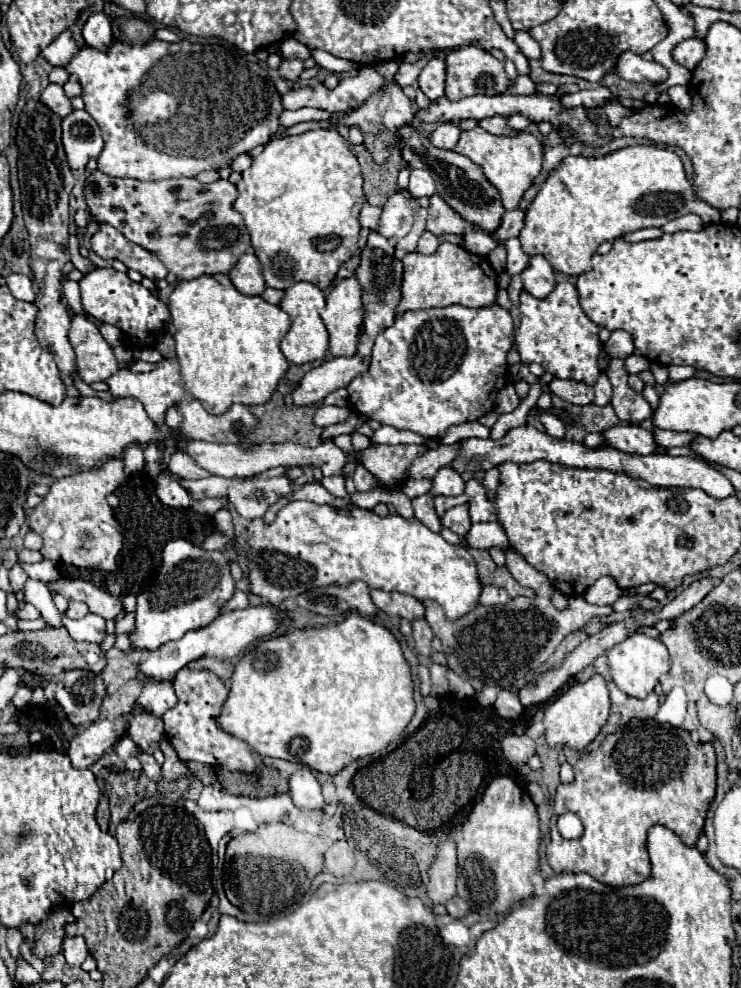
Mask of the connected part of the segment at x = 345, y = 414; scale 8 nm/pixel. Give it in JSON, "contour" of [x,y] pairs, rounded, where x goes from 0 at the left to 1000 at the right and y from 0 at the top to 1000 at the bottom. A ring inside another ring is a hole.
{"contour":[[[433,411],[425,419],[425,429],[428,431],[447,431],[447,429],[455,429],[455,427],[463,427],[468,425],[474,419],[471,413],[457,413],[457,411]]]}

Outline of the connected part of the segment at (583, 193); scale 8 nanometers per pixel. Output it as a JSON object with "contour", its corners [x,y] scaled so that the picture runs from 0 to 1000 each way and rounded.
{"contour":[[[849,148],[841,152],[833,152],[827,156],[811,158],[811,160],[789,160],[789,158],[765,158],[757,162],[757,166],[738,178],[735,186],[725,194],[722,202],[717,204],[709,221],[709,229],[700,237],[706,255],[711,259],[735,259],[741,267],[765,277],[765,279],[781,279],[798,271],[798,259],[806,255],[806,251],[819,243],[833,243],[835,239],[846,235],[857,235],[862,231],[876,229],[895,229],[900,223],[911,223],[924,217],[941,217],[951,227],[968,227],[973,225],[970,213],[960,211],[949,202],[938,200],[935,188],[924,178],[919,160],[892,148]]]}

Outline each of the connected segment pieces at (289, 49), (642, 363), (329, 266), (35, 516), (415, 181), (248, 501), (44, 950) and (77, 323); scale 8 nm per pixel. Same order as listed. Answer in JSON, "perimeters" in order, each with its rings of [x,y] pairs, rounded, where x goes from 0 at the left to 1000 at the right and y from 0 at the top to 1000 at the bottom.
{"perimeters":[[[[395,37],[382,40],[381,45],[378,44],[378,52],[381,57],[387,60],[401,59],[410,62],[420,58],[418,51]]],[[[852,358],[852,364],[843,364],[843,372],[849,379],[862,379],[865,374],[876,372],[876,364],[865,358]]],[[[420,132],[406,138],[366,140],[358,152],[341,160],[336,172],[325,176],[320,186],[323,200],[317,213],[325,215],[339,239],[339,249],[350,261],[358,287],[363,291],[387,294],[398,285],[420,285],[439,294],[463,265],[468,265],[482,253],[484,241],[484,213],[493,204],[490,180],[482,158],[474,154],[468,142],[455,132]]],[[[152,462],[152,466],[142,466],[136,474],[104,478],[72,488],[69,498],[39,520],[39,534],[58,545],[53,557],[58,565],[85,567],[104,575],[152,579],[158,575],[158,561],[166,555],[166,540],[150,512],[142,508],[142,502],[169,486],[166,462]]],[[[555,172],[555,178],[552,178],[552,196],[557,200],[584,198],[587,196],[587,184],[579,178],[579,174],[574,174],[574,172]]],[[[217,472],[217,478],[225,480],[231,486],[242,488],[260,506],[274,506],[274,504],[285,504],[285,502],[309,502],[312,510],[320,514],[320,518],[328,524],[352,524],[358,520],[358,516],[371,510],[379,502],[390,502],[393,500],[393,486],[379,482],[379,484],[363,484],[363,486],[350,486],[350,484],[339,484],[339,486],[323,486],[323,484],[298,484],[298,482],[282,482],[274,486],[244,486],[242,482],[233,482],[223,472]]],[[[77,917],[55,935],[31,935],[26,943],[42,955],[42,964],[50,970],[66,970],[80,966],[88,950],[88,937],[101,933],[90,917]]],[[[115,320],[96,322],[96,350],[104,358],[104,374],[115,389],[144,385],[158,377],[158,364],[131,328]]]]}

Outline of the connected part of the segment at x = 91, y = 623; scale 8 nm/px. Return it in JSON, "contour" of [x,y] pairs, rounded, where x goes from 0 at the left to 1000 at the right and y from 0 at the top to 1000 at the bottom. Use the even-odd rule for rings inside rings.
{"contour":[[[117,621],[109,628],[96,628],[85,623],[82,630],[93,638],[99,648],[112,648],[112,650],[128,650],[136,652],[142,648],[142,626],[131,621]]]}

